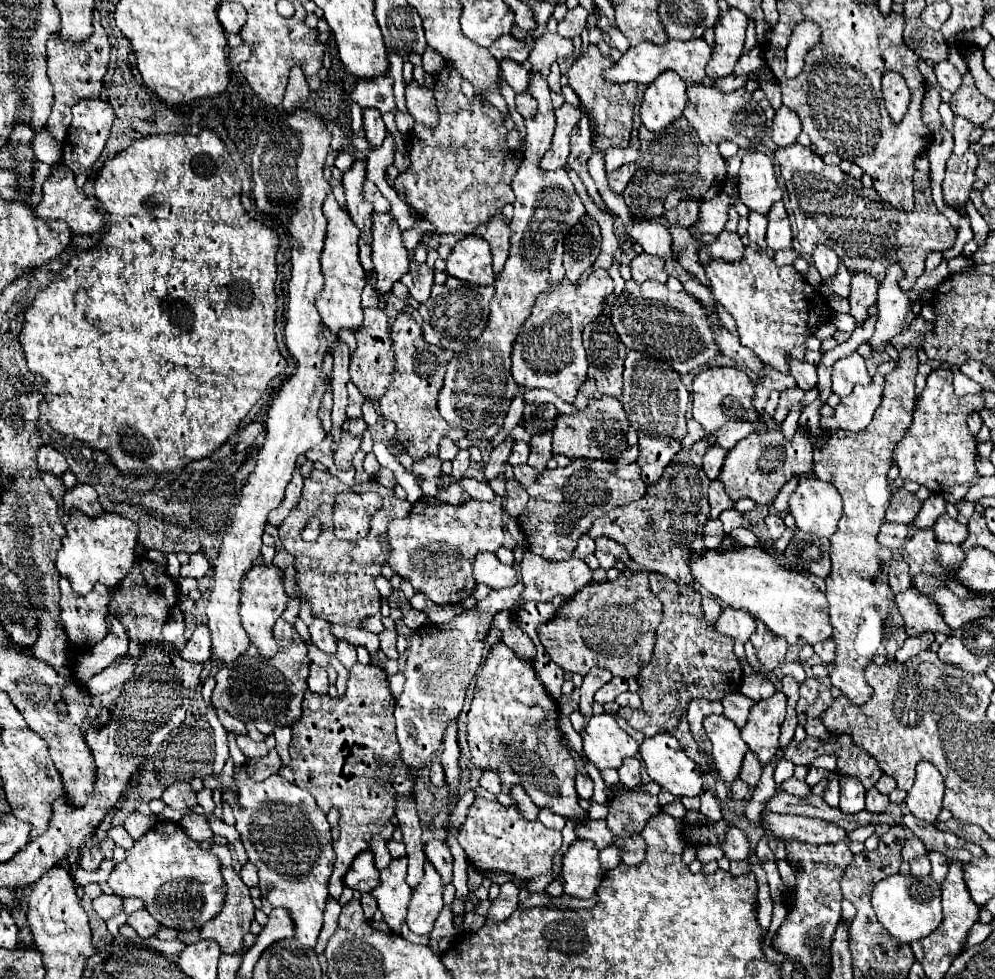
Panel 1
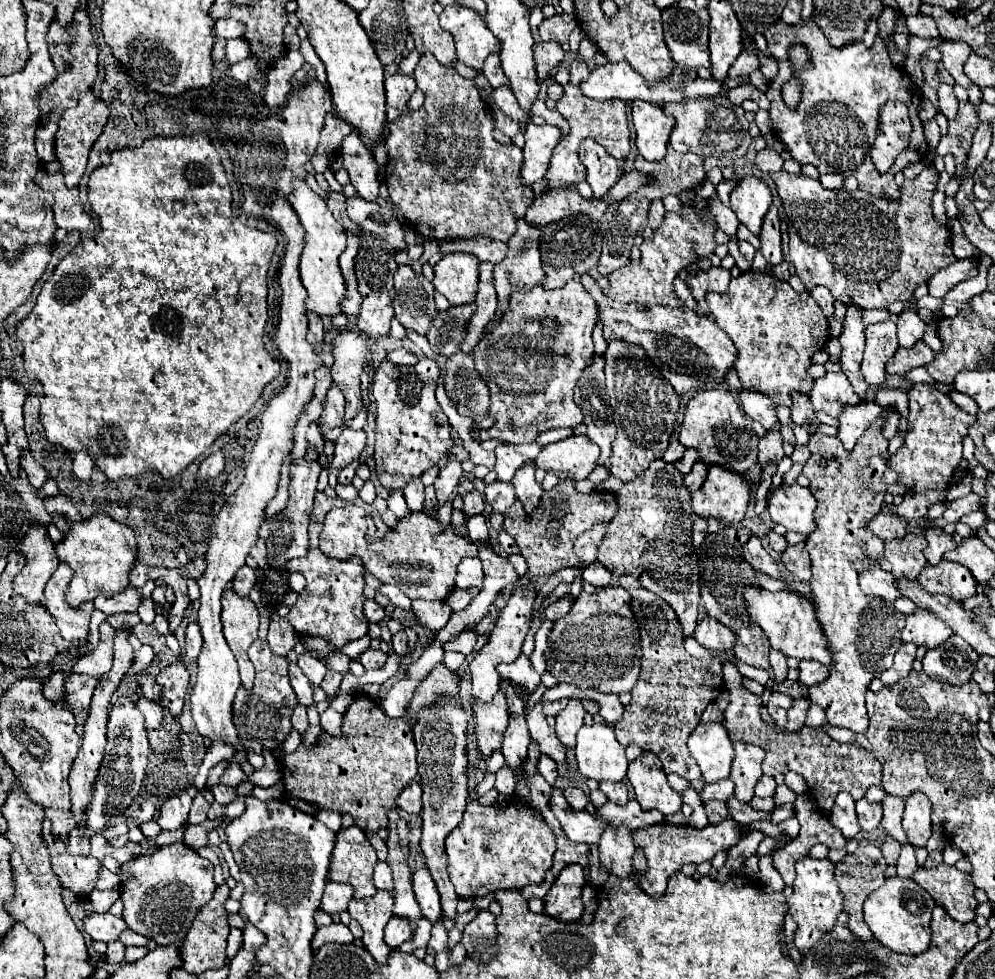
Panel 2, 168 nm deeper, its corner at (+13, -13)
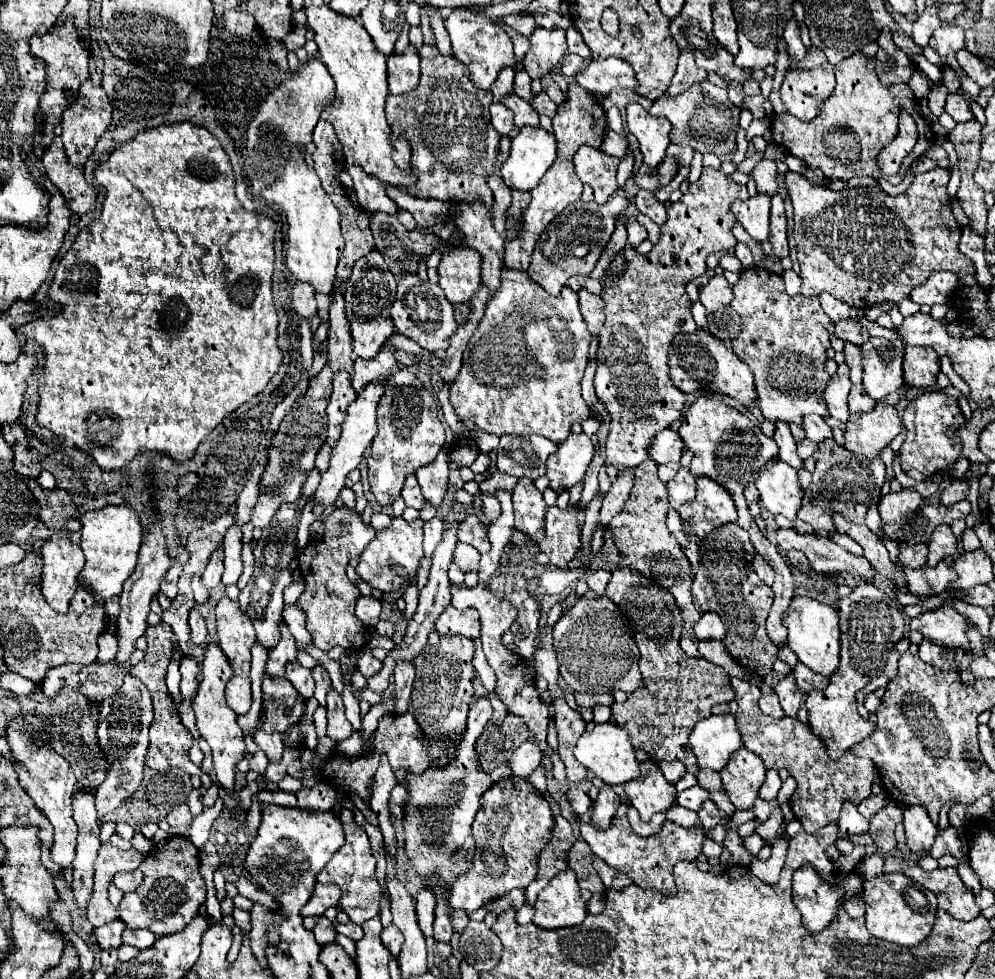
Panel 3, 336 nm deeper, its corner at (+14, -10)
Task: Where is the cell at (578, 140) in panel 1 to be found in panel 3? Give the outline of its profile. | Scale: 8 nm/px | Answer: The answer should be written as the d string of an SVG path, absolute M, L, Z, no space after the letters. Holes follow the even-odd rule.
M514 68L514 72L516 72L514 94L520 96L520 98L524 98L526 102L532 102L532 100L534 100L534 94L532 94L532 90L530 90L532 78L530 78L530 76L526 74L526 70L522 70L522 68Z

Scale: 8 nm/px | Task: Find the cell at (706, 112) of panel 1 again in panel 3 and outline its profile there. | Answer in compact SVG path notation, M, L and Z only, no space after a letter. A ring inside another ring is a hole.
M708 80L692 84L692 88L680 92L678 96L660 96L650 108L650 114L660 114L672 124L672 144L692 146L700 154L726 156L736 150L736 134L740 110L728 102L728 92L710 84Z

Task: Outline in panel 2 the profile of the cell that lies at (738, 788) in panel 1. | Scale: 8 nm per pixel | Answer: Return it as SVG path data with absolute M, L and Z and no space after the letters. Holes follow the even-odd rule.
M707 801L705 811L707 811L707 817L709 817L709 823L719 823L729 815L729 809L723 801Z

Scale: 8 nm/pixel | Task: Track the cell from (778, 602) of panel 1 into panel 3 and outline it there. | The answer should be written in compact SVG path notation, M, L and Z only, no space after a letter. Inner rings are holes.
M794 596L788 612L784 614L784 626L788 628L788 646L806 664L810 670L832 676L840 664L840 628L838 628L838 612L828 606L820 604L812 598Z

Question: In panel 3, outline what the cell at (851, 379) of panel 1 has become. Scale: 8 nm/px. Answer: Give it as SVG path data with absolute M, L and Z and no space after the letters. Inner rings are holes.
M832 376L826 386L826 392L824 392L824 400L826 400L830 416L840 422L846 422L850 416L848 392L850 392L850 378L848 376Z

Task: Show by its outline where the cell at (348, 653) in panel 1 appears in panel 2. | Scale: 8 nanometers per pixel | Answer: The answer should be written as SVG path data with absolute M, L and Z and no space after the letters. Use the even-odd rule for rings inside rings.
M327 669L327 675L325 675L321 687L329 695L329 699L335 697L335 693L339 691L339 683L341 683L341 675L335 669Z

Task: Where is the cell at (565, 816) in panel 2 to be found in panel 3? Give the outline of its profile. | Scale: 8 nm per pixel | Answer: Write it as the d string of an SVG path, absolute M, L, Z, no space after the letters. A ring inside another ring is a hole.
M626 816L614 818L612 828L604 832L596 832L592 824L580 824L580 832L588 842L590 850L596 856L600 856L608 866L628 874L636 886L656 890L660 894L674 894L674 876L672 876L674 864L680 860L694 862L702 854L702 842L706 838L704 830L700 828L682 828L672 822L664 822L662 830L656 836L642 838L632 830Z

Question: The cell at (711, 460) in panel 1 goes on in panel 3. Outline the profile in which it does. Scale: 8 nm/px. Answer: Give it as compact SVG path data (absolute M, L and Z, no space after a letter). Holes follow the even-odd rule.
M684 448L682 460L680 460L680 470L678 474L666 484L668 486L668 504L672 508L678 508L682 504L688 504L694 500L694 488L696 488L696 478L688 472L692 460L692 452Z

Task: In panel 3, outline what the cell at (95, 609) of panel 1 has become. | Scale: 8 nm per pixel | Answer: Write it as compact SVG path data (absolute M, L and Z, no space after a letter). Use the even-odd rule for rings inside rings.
M52 534L44 546L42 546L42 560L44 560L44 568L42 568L42 594L46 598L46 602L56 610L56 612L68 612L70 600L74 596L74 592L80 588L80 572L84 568L84 554L80 550L78 544L74 544L68 536L62 534Z

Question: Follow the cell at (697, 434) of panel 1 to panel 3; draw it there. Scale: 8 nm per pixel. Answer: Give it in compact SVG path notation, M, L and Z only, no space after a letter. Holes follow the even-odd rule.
M666 428L662 432L658 432L648 448L648 456L656 462L656 464L668 464L674 462L678 464L682 458L682 438L678 432Z

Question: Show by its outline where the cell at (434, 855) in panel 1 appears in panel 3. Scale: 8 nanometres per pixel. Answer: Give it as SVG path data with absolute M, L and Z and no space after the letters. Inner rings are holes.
M426 888L420 890L416 898L416 916L418 916L418 926L426 938L432 938L432 922L434 922L434 908L436 900L434 894L428 892Z

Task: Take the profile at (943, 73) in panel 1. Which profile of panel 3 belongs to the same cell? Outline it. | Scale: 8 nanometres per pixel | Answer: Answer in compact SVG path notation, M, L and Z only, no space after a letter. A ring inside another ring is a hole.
M954 92L948 96L946 102L946 112L956 120L956 122L968 122L974 118L970 110L970 100L962 92Z

